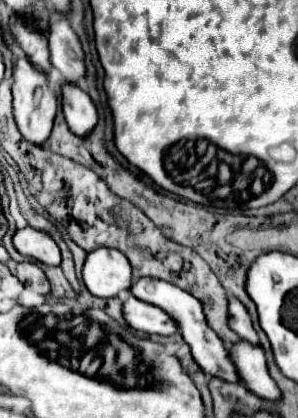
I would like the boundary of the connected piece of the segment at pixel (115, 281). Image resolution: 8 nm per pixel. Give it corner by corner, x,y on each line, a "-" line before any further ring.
97,249
87,255
83,265
83,283
91,295
113,299
131,289
131,265
117,249

